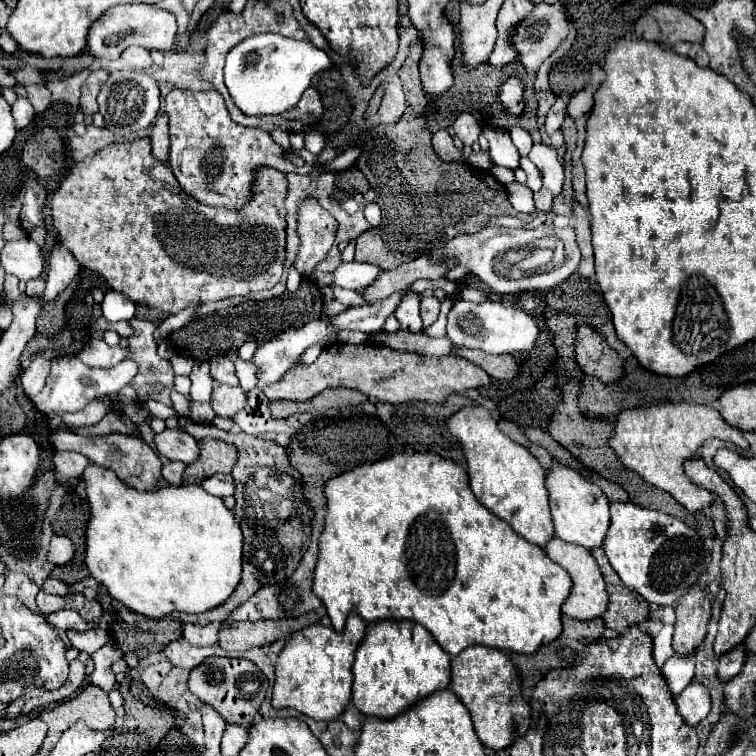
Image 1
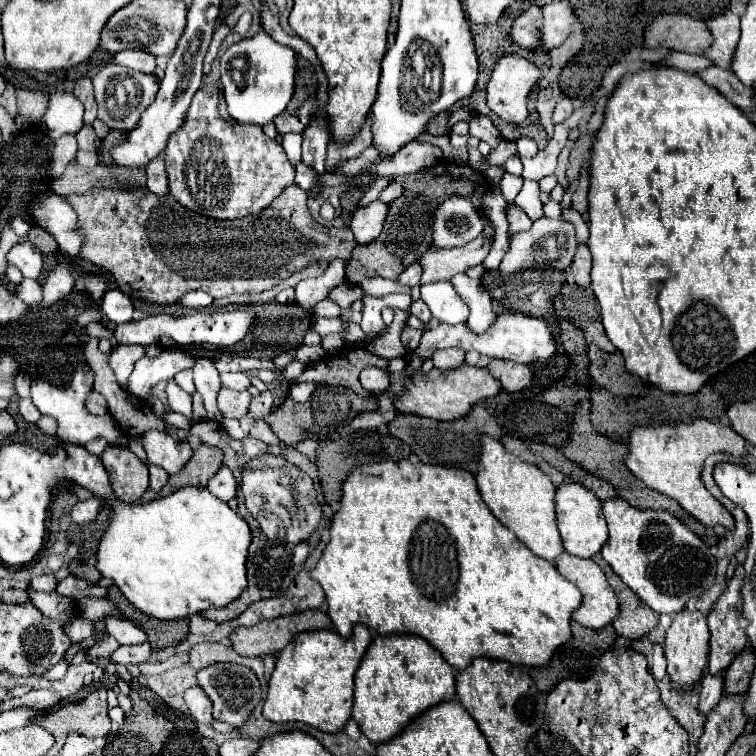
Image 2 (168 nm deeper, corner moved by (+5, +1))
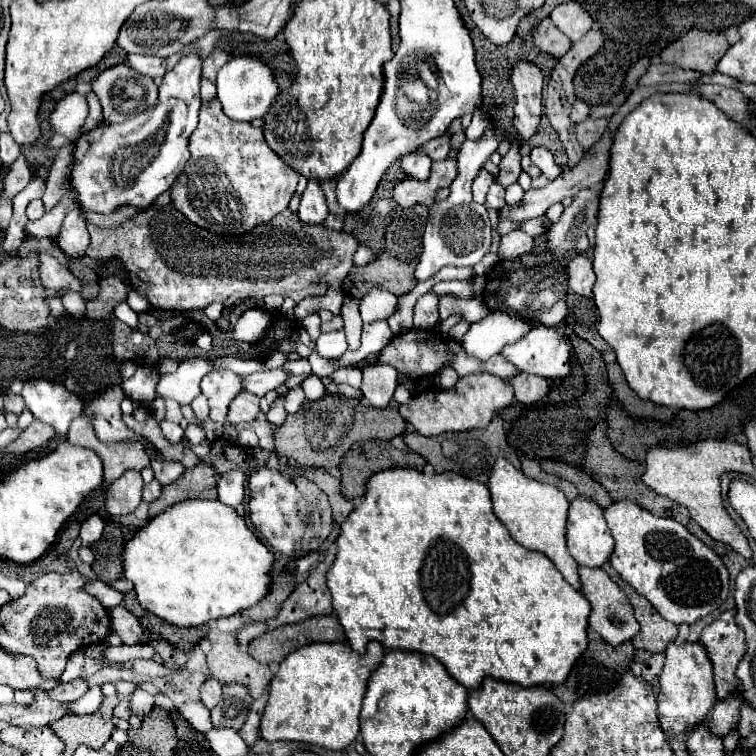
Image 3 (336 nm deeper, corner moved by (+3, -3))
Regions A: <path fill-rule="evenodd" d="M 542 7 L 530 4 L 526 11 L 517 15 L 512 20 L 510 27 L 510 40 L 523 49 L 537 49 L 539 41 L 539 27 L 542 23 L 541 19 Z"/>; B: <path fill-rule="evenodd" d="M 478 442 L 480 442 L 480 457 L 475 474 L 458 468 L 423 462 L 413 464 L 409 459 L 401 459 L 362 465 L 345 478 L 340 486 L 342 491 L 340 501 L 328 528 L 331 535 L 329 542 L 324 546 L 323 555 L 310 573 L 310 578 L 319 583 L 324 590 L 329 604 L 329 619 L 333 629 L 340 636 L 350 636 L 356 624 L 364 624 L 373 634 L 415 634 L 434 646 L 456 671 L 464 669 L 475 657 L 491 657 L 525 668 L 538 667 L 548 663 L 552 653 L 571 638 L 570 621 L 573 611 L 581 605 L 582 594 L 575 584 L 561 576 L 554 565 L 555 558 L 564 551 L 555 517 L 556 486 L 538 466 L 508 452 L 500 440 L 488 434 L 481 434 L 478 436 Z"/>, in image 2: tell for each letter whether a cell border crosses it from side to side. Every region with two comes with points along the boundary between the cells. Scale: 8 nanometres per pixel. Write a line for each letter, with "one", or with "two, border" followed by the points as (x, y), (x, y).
A: one
B: two, border (474, 474), (473, 477), (478, 494), (488, 509), (536, 555), (544, 557), (553, 563)

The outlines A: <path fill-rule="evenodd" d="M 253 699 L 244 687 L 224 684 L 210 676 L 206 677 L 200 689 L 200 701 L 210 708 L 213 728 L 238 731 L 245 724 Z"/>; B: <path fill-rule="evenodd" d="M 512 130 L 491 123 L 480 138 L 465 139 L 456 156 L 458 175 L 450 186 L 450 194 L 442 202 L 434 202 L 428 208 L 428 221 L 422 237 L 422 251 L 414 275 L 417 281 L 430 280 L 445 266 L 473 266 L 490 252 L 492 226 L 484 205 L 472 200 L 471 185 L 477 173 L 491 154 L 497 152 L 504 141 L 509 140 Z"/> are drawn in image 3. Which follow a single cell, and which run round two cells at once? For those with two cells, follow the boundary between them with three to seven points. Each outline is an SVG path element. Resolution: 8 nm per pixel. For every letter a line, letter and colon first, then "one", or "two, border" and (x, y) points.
A: two, border (224, 684), (219, 702), (210, 709)
B: one

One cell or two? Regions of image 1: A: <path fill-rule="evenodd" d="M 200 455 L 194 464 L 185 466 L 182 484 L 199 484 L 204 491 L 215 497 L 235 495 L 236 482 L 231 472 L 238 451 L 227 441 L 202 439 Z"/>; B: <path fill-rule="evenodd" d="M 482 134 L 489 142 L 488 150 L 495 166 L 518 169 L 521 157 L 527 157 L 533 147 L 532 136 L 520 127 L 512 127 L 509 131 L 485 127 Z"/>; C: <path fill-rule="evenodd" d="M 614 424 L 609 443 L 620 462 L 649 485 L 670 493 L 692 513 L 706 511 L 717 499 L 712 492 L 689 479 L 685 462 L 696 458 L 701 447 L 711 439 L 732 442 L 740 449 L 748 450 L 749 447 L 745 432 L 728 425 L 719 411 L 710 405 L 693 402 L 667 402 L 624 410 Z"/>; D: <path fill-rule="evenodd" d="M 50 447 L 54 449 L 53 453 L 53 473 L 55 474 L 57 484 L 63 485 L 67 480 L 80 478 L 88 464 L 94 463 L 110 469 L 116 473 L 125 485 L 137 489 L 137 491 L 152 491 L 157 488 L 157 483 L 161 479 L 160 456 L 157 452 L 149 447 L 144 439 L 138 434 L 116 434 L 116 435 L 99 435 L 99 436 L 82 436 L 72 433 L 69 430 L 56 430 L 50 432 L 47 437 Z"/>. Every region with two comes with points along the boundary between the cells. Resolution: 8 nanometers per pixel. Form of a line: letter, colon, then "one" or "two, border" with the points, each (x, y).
A: two, border (230, 474), (214, 473), (207, 476), (199, 484)
B: two, border (509, 131), (508, 135), (521, 156)
C: one
D: two, border (54, 450), (76, 451), (83, 454), (90, 461)

